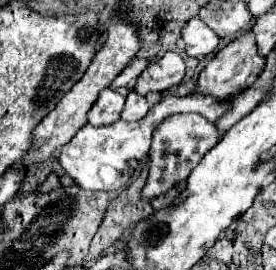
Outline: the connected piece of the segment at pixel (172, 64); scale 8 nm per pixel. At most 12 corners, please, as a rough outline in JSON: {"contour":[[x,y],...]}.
{"contour":[[167,51],[143,69],[135,93],[167,91],[181,83],[185,63]]}

